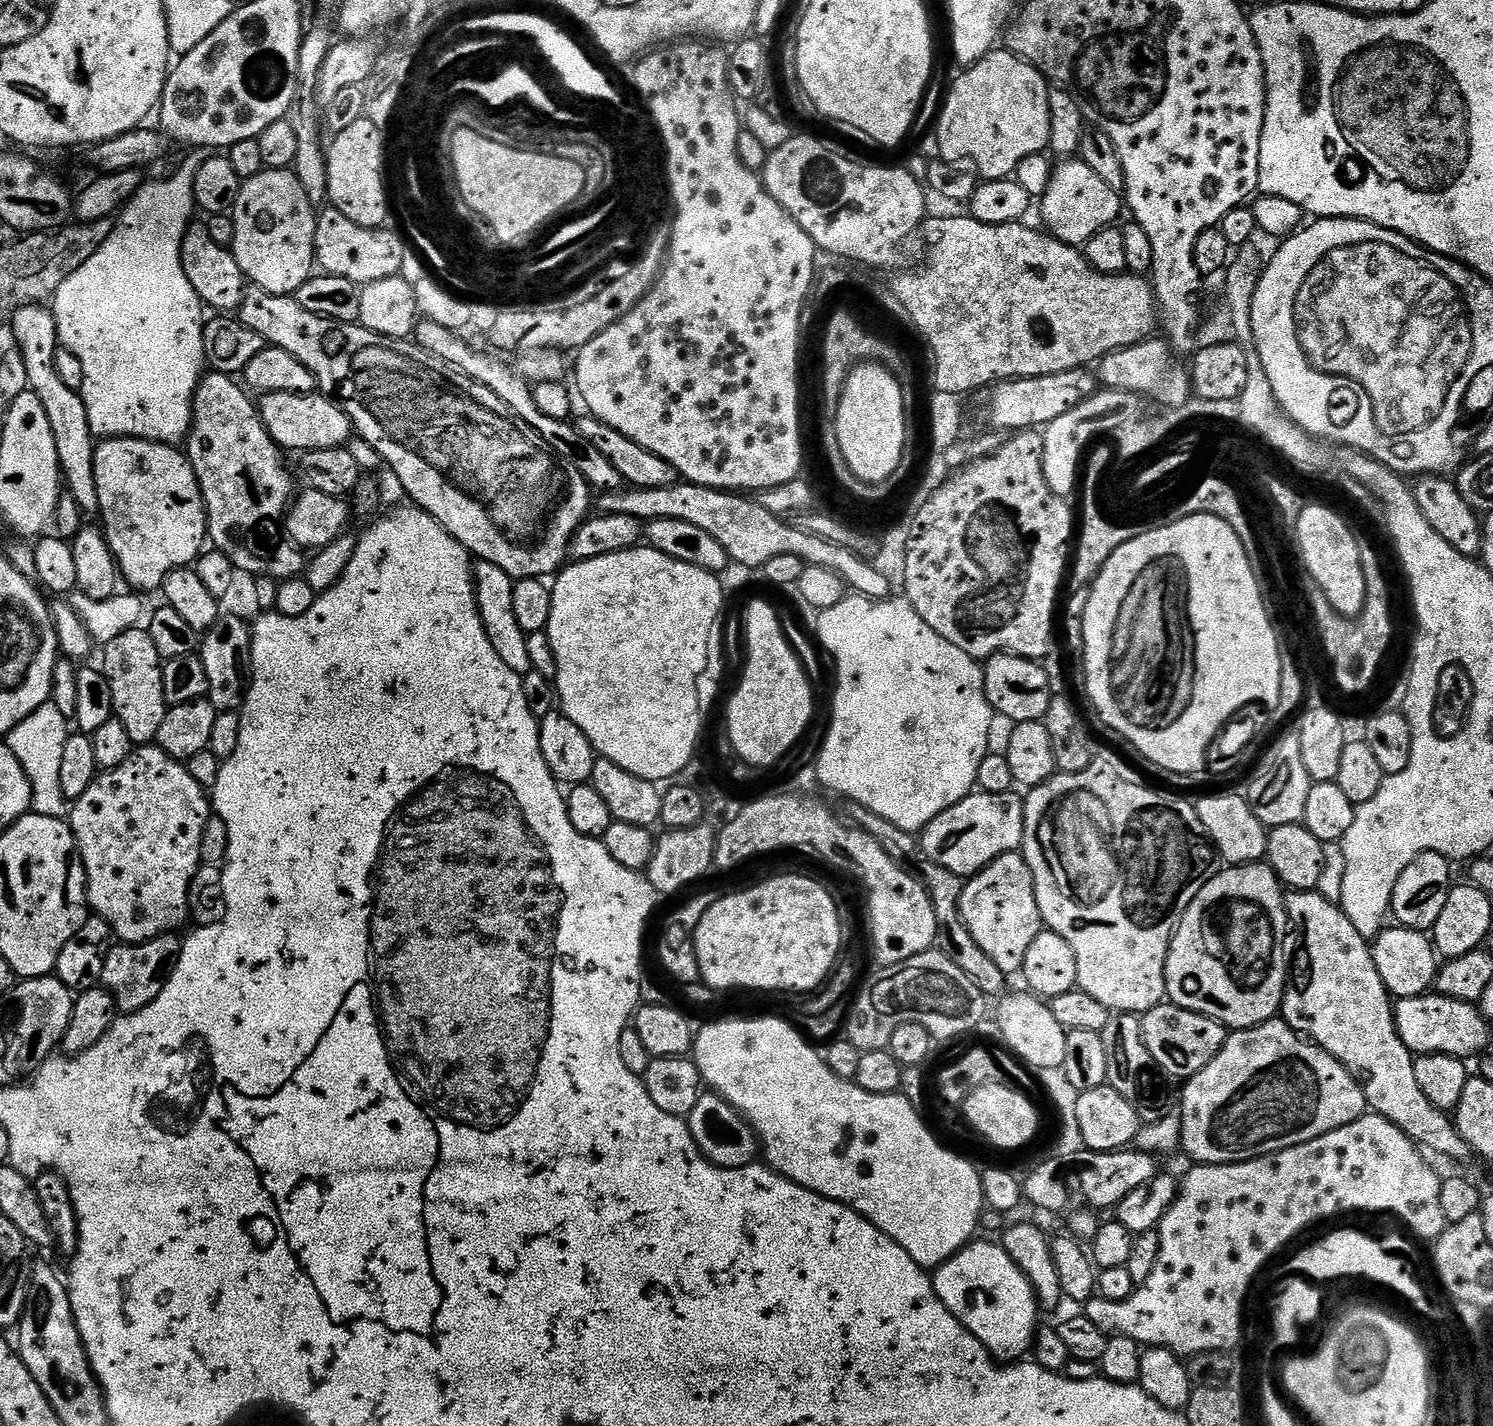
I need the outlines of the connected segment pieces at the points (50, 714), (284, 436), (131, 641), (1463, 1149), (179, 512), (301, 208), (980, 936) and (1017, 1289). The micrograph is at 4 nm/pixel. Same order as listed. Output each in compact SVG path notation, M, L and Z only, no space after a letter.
M54 703L43 704L30 714L30 718L22 718L14 730L10 730L6 737L6 743L14 758L26 770L26 778L32 787L31 811L37 816L49 816L50 818L65 819L70 812L69 801L62 794L62 753L66 751L66 742L70 735L69 717L58 710Z
M266 392L259 397L260 417L272 440L281 449L296 448L297 453L315 448L343 448L354 435L350 418L335 400L323 394Z
M137 626L103 645L102 652L102 671L110 682L110 694L114 697L113 717L126 726L126 734L130 734L133 745L151 745L170 707L166 694L162 694L164 660L158 654L158 646L154 646L154 638L143 627Z
M1319 891L1293 892L1286 896L1288 923L1293 929L1300 931L1300 949L1294 952L1290 960L1288 987L1284 989L1282 1018L1301 1037L1307 1038L1347 1068L1348 1072L1360 1083L1368 1108L1375 1115L1386 1118L1409 1136L1421 1149L1429 1153L1437 1152L1448 1160L1473 1159L1472 1148L1458 1134L1453 1117L1444 1112L1426 1094L1422 1094L1422 1086L1418 1086L1418 1078L1414 1078L1416 1065L1414 1053L1402 1042L1396 1032L1394 1004L1390 999L1388 987L1378 974L1378 966L1374 966L1374 958L1369 941L1358 930L1354 930L1350 918L1340 909L1339 903L1319 896Z
M133 436L101 439L94 454L94 478L100 503L98 516L104 519L103 534L116 559L119 575L123 579L125 576L133 584L133 589L141 593L163 589L164 579L170 573L195 565L205 547L203 544L206 544L208 515L198 478L187 455L179 447Z
M274 168L259 172L254 178L243 181L236 205L231 210L234 222L232 253L245 277L255 287L270 294L290 296L305 284L314 272L316 264L316 217L317 209L308 200L306 190L298 182L295 171Z
M1019 851L1002 854L965 883L960 919L980 949L994 958L998 970L1012 974L1023 969L1026 950L1030 950L1030 942L1042 931L1042 921L1032 871Z
M979 1240L965 1244L956 1255L935 1269L932 1285L938 1299L946 1306L946 1310L950 1310L950 1314L954 1314L954 1318L958 1318L958 1322L962 1322L962 1326L966 1330L970 1330L970 1334L974 1334L974 1338L978 1338L978 1342L982 1342L982 1346L986 1346L986 1350L992 1355L993 1360L997 1362L1023 1361L1027 1357L1024 1355L1027 1352L1029 1355L1033 1351L1038 1331L1036 1295L1026 1274L1022 1274L1022 1270L1018 1270L1014 1258L1010 1258L1003 1243L991 1244L988 1240Z

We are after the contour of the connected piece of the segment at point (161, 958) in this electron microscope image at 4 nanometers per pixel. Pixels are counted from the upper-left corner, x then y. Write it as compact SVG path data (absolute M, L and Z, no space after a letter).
M169 934L141 944L120 942L109 950L102 984L114 998L116 1007L121 1013L142 1010L150 1006L150 1002L154 1002L158 994L162 994L168 975L172 973L180 957L181 943L179 935Z

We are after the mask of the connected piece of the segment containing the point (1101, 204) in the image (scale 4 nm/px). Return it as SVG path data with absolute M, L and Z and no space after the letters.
M1079 158L1065 159L1053 167L1050 186L1046 194L1039 197L1038 208L1039 204L1043 227L1062 243L1073 246L1083 246L1098 230L1113 227L1120 216L1120 208L1122 212L1121 193L1110 190L1110 186Z

